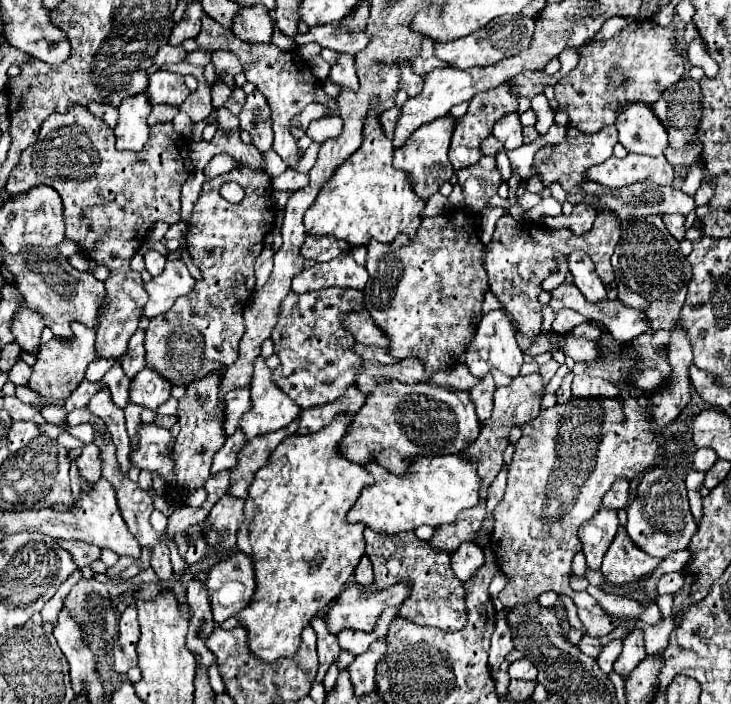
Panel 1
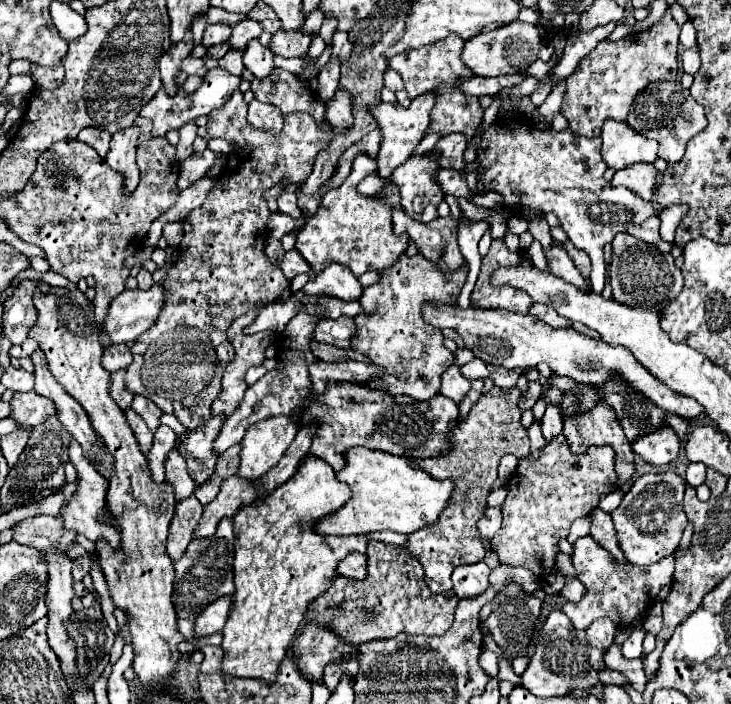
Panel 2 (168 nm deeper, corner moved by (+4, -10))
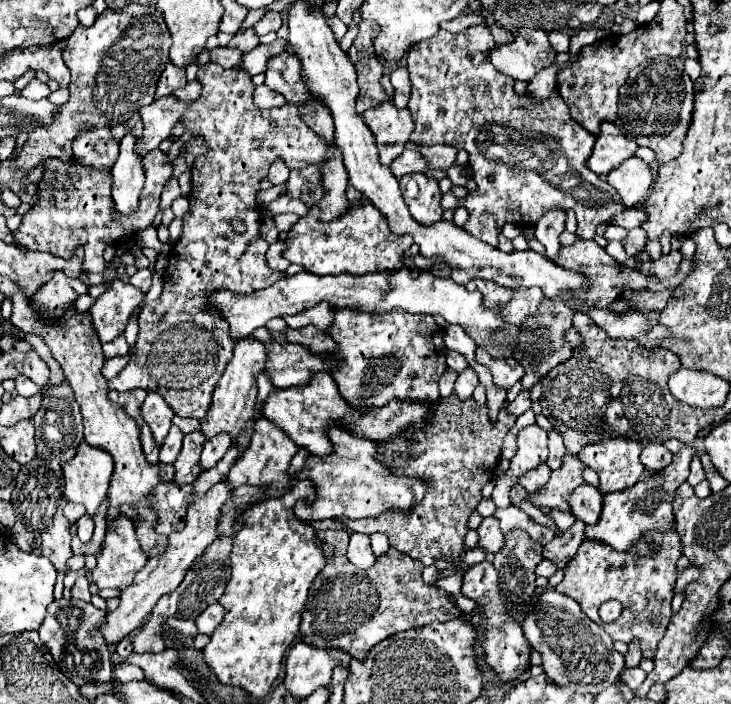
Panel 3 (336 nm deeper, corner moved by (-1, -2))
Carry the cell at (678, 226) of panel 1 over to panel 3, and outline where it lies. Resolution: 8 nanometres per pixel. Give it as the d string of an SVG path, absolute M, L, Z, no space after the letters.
M630 208L630 210L624 210L624 212L616 214L616 216L612 216L610 224L616 224L620 228L630 230L630 228L638 228L642 224L642 220L646 220L646 212L642 212L638 208Z

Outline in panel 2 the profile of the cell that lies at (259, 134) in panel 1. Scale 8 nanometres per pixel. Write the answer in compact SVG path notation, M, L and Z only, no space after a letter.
M259 100L249 102L247 120L253 128L263 130L271 136L279 136L281 130L283 130L281 112L277 112L277 108L273 108L273 104L265 104L265 102L259 102Z

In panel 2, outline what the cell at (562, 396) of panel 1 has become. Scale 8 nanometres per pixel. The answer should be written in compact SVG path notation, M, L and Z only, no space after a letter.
M549 404L549 406L547 406L545 416L543 416L543 426L541 426L541 430L543 430L543 436L545 436L547 440L551 440L553 436L561 434L561 430L563 430L563 414L561 414L559 404Z

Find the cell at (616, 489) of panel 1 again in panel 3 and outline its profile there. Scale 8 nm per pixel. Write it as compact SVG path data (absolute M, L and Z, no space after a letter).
M576 520L568 530L560 532L552 542L544 546L544 558L552 560L558 570L564 570L568 562L574 558L578 546L582 544L582 528L584 524Z

